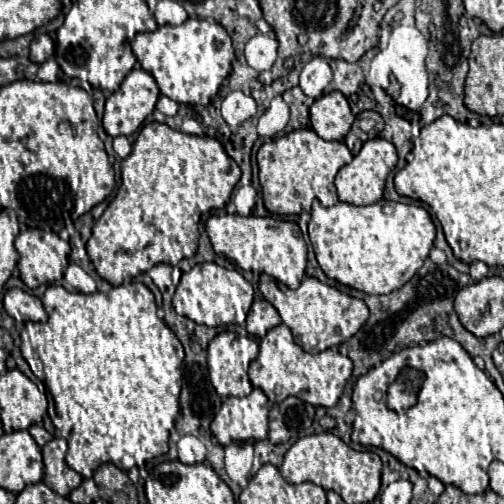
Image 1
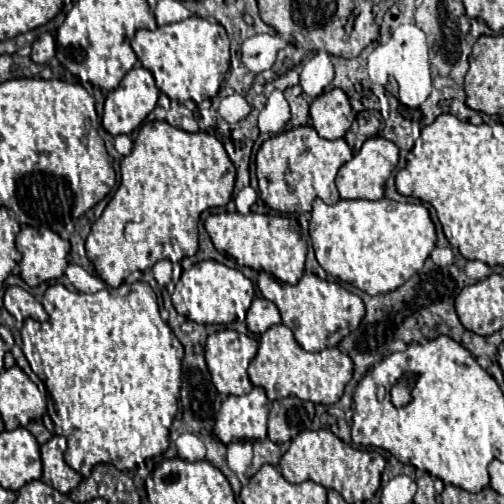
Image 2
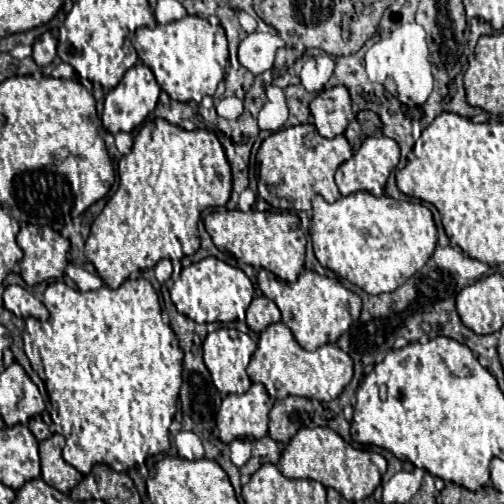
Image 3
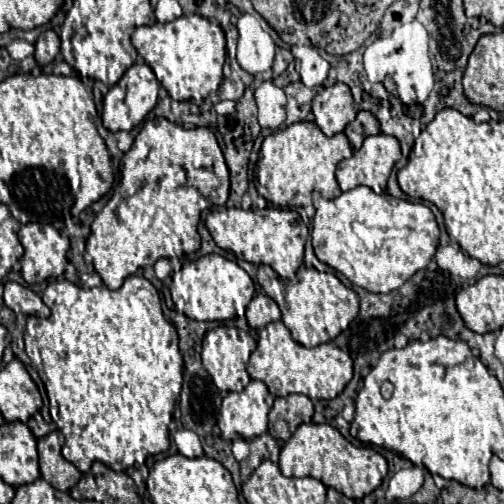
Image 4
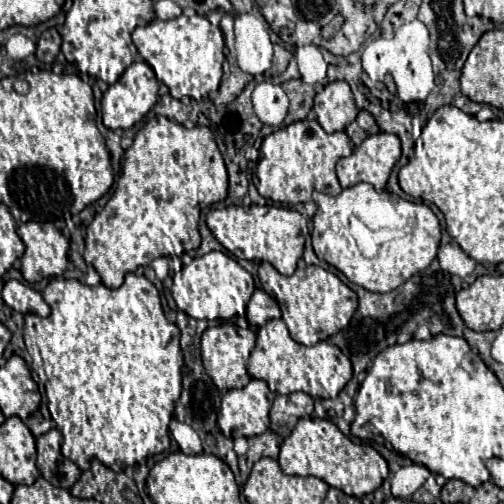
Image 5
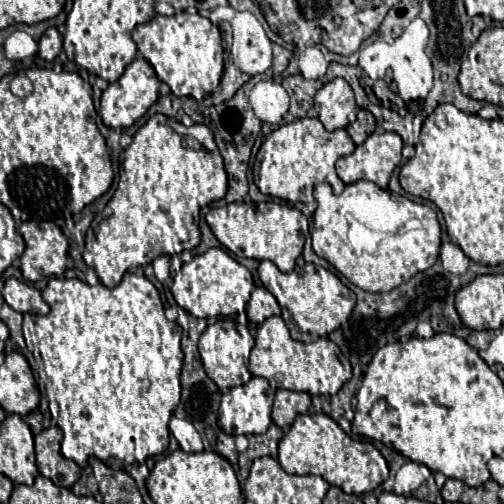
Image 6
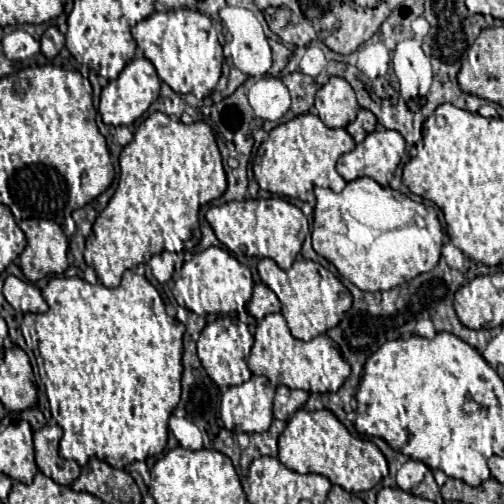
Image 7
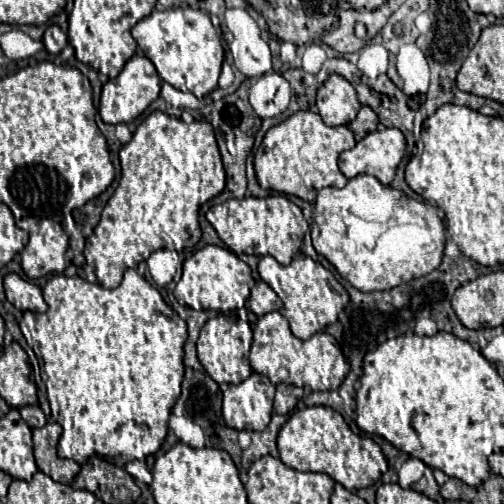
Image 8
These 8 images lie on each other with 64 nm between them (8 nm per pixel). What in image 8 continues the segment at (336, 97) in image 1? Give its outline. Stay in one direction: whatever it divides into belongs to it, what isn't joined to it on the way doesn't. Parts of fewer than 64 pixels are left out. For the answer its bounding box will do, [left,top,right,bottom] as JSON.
[316,74,360,126]

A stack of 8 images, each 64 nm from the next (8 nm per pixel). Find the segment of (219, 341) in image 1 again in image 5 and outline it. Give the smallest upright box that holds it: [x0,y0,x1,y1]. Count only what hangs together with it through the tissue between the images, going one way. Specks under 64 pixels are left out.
[200,322,256,392]

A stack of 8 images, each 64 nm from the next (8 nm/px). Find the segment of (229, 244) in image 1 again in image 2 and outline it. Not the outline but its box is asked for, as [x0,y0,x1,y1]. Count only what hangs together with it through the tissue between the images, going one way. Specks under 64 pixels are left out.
[204,212,306,284]

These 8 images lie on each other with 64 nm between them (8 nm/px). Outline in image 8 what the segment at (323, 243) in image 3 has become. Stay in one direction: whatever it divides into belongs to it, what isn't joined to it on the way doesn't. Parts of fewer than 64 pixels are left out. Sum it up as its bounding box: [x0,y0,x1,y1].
[312,174,446,292]

